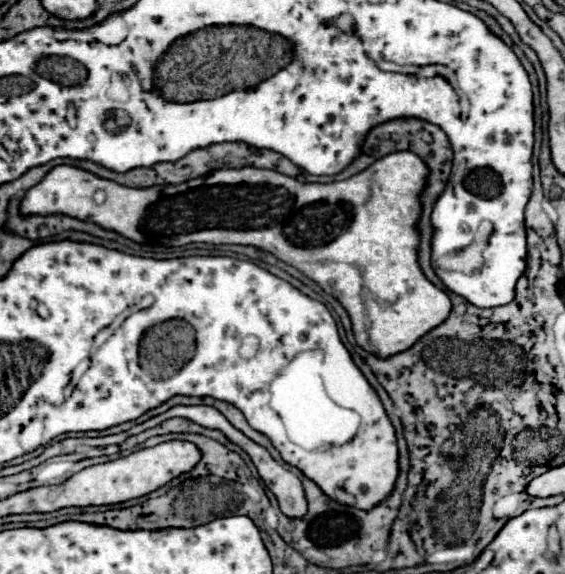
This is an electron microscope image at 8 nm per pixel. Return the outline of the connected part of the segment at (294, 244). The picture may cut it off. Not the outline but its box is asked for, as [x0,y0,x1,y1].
[20,152,452,358]

